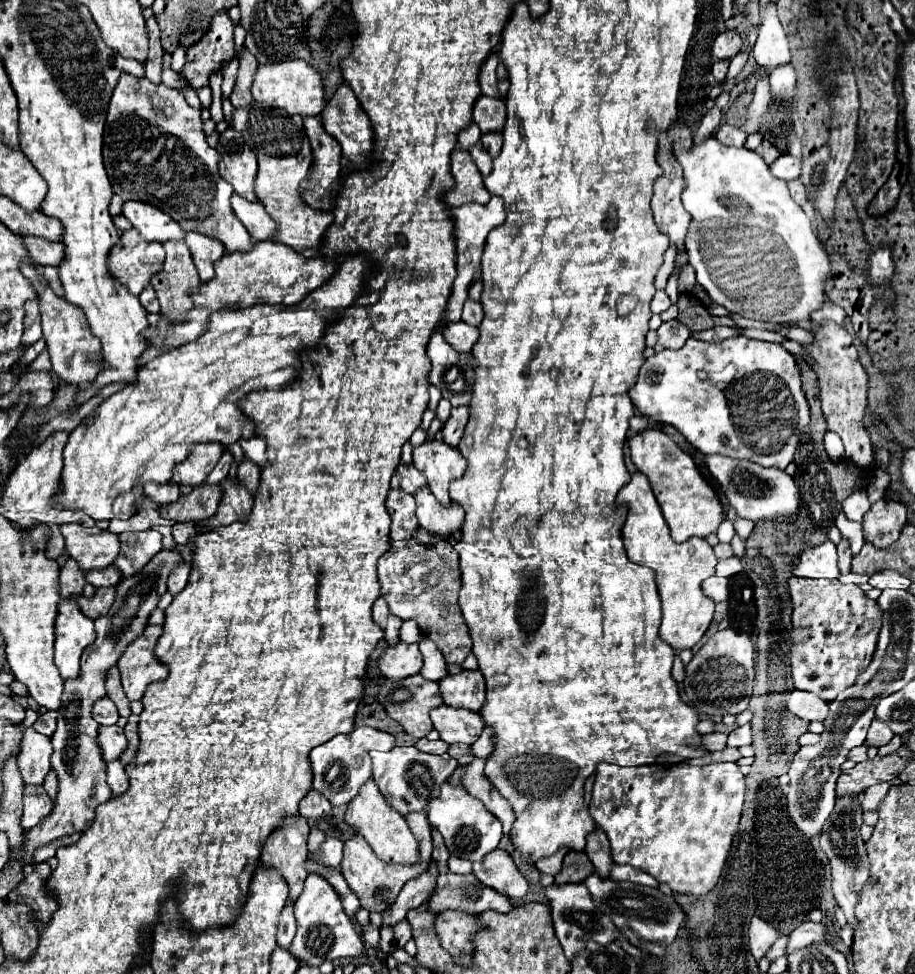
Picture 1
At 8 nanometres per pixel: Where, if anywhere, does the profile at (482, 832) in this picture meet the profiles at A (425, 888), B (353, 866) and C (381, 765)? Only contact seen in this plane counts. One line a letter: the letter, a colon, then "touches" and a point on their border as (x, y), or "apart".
A: apart
B: touches (427, 819)
C: touches (435, 797)

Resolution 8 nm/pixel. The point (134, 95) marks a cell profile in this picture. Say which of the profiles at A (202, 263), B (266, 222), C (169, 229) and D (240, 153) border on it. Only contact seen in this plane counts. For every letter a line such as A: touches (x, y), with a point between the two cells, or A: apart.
A: touches (209, 236)
B: touches (239, 219)
C: touches (161, 210)
D: touches (219, 171)

